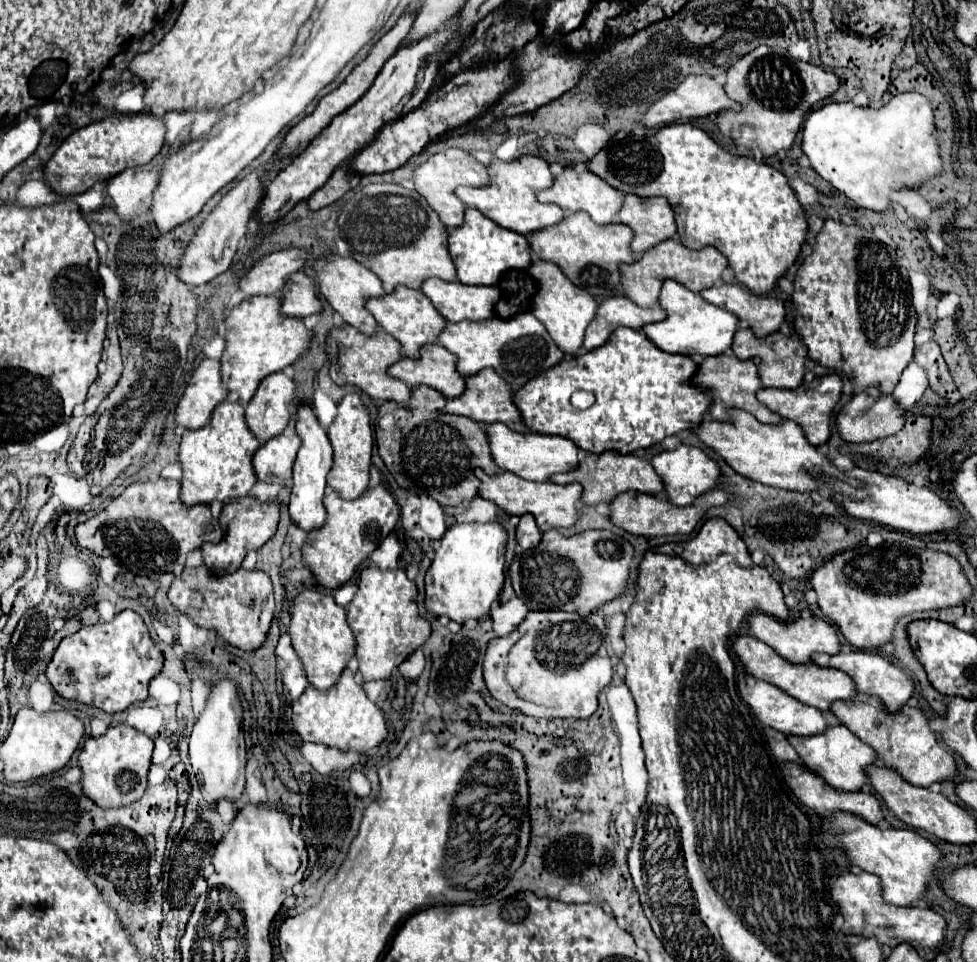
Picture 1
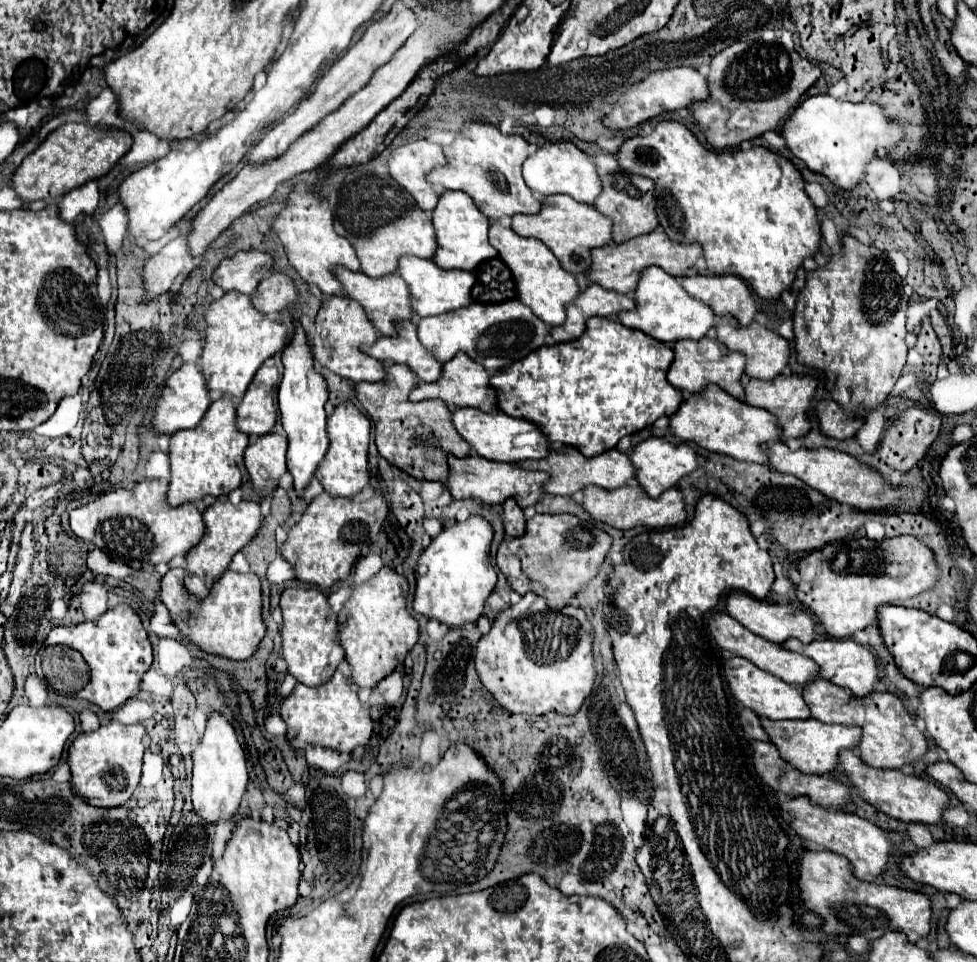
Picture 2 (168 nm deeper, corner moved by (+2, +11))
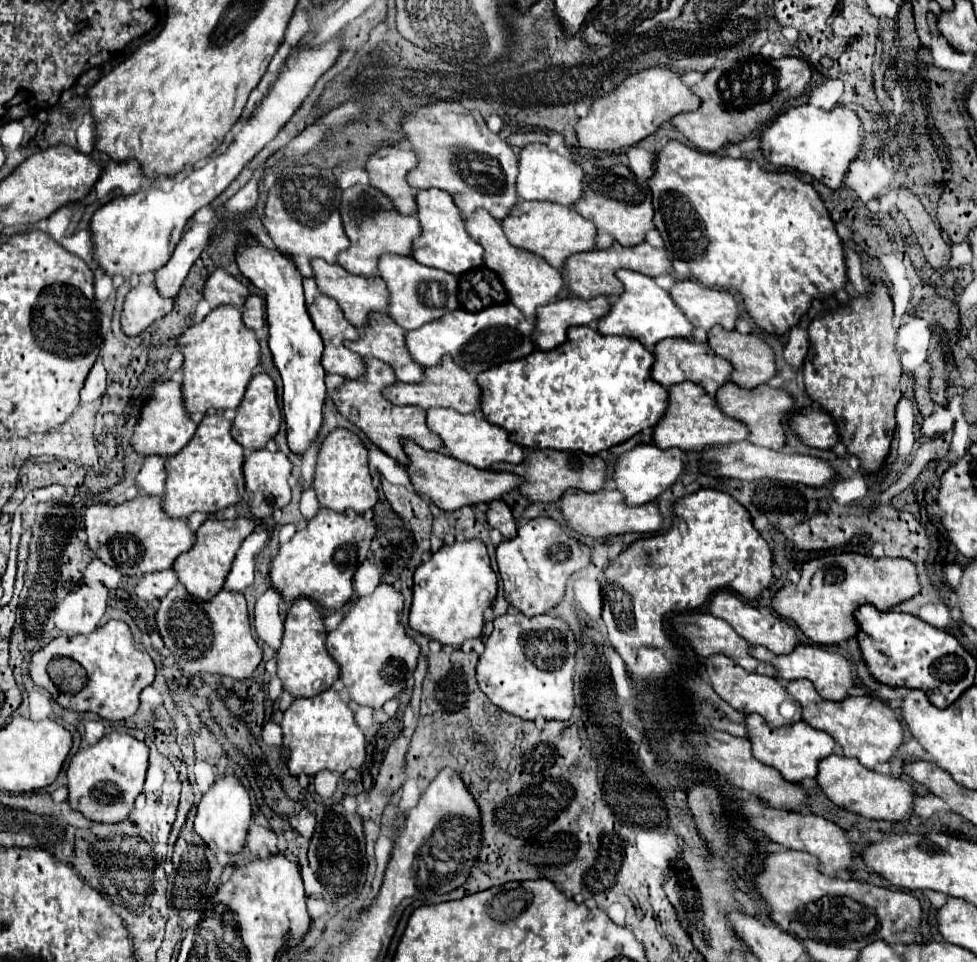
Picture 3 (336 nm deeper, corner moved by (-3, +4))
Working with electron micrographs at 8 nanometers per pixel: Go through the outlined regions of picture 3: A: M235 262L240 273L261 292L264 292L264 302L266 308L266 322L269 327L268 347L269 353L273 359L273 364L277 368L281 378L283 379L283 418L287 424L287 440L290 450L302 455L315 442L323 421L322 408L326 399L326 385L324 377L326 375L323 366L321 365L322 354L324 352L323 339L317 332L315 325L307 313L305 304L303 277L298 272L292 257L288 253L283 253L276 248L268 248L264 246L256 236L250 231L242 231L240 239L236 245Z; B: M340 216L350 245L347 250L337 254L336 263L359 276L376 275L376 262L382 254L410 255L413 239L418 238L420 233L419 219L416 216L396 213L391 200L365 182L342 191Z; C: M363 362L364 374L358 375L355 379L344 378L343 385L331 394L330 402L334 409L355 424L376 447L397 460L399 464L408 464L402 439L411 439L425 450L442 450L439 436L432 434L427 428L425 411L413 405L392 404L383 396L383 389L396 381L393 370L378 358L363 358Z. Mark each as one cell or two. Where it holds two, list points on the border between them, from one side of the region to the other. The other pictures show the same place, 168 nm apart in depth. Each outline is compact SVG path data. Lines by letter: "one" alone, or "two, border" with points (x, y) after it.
A: one
B: one
C: one

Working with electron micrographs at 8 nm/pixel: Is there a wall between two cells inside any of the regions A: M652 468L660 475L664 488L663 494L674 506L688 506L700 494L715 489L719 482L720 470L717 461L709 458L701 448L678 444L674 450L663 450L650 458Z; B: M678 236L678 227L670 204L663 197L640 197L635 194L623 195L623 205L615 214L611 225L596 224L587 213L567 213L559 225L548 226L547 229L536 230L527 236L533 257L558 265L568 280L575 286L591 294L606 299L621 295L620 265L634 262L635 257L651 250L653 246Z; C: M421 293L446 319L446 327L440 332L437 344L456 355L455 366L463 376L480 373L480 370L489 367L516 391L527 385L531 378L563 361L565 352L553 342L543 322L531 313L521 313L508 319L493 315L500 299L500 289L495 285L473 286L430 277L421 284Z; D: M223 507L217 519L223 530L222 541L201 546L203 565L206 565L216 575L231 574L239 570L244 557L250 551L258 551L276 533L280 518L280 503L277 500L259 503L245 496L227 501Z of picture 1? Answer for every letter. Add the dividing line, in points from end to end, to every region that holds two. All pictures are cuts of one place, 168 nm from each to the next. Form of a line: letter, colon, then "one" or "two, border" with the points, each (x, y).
A: one
B: two, border (614, 222), (627, 225), (631, 229), (630, 249), (635, 256)
C: two, border (494, 316), (481, 320), (466, 319), (447, 323)
D: one

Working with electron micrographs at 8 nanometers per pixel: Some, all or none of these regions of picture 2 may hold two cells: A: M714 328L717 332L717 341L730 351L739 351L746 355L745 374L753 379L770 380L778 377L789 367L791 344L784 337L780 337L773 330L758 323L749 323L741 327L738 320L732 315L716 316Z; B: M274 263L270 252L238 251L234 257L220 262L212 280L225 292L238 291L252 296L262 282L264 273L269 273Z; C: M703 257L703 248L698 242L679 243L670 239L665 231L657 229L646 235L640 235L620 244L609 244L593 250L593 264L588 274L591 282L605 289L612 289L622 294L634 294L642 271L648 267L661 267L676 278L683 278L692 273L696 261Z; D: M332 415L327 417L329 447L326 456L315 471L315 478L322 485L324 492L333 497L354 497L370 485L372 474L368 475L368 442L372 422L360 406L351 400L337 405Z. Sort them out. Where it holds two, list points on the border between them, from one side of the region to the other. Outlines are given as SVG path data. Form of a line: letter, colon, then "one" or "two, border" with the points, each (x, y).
A: one
B: one
C: one
D: one

